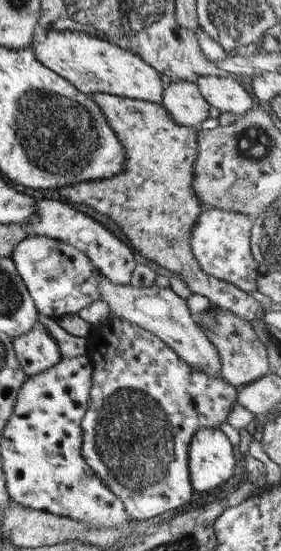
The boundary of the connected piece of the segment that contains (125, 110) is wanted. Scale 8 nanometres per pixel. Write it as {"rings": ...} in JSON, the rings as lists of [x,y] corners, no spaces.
{"rings":[[[101,92],[92,93],[89,97],[93,104],[99,107],[107,125],[125,149],[125,162],[123,162],[122,171],[116,177],[97,181],[81,181],[72,185],[59,186],[56,190],[63,197],[67,197],[68,201],[83,203],[83,205],[107,215],[125,233],[125,237],[127,237],[133,249],[138,251],[139,255],[156,262],[157,265],[174,272],[176,275],[181,275],[183,281],[189,286],[189,290],[197,293],[197,295],[207,297],[211,306],[229,311],[247,322],[263,318],[265,312],[262,305],[249,293],[246,294],[231,283],[222,282],[216,277],[203,273],[199,269],[195,257],[193,257],[189,243],[191,228],[193,228],[195,218],[197,218],[199,212],[205,208],[197,199],[197,195],[195,195],[193,187],[190,185],[193,162],[197,157],[197,129],[177,125],[175,121],[170,119],[168,112],[160,104],[111,96],[108,93]]]}

